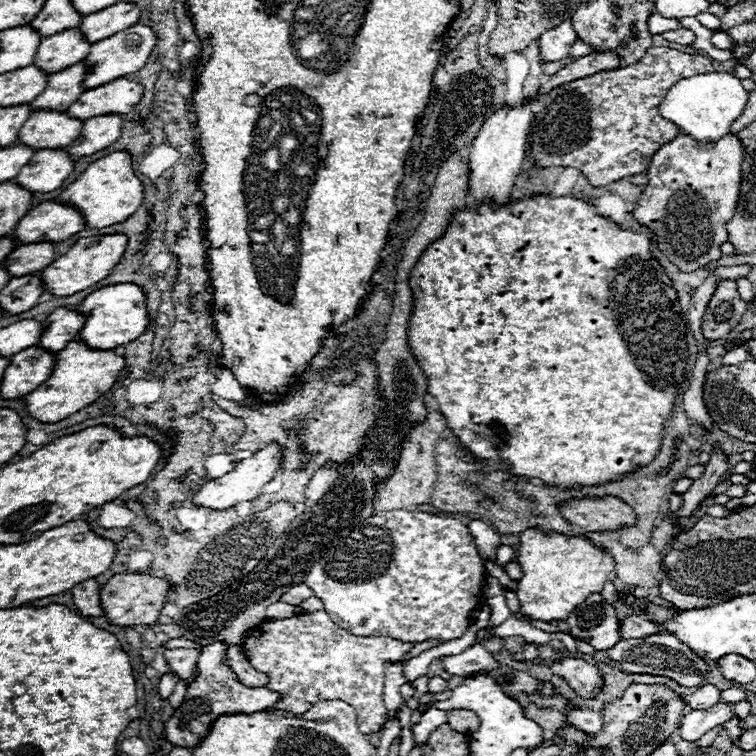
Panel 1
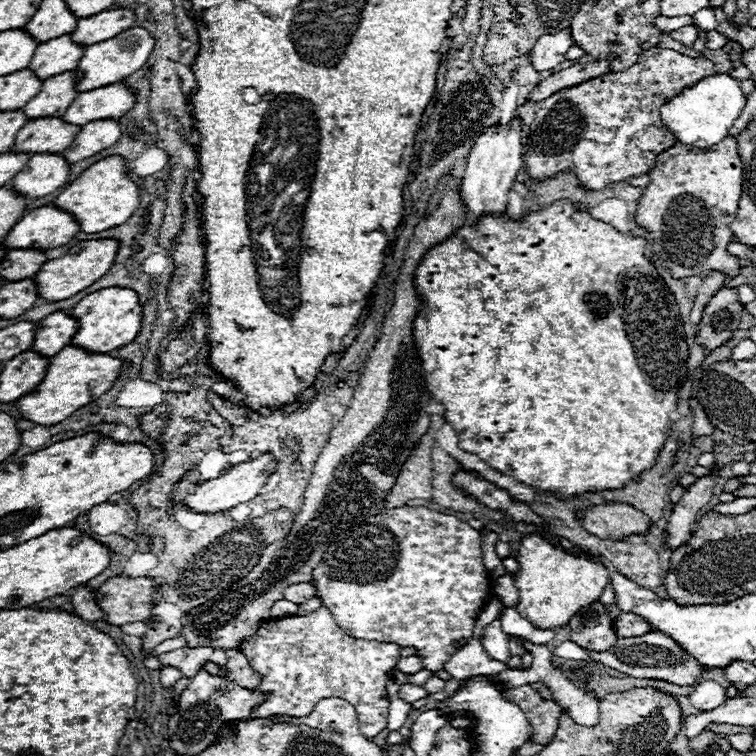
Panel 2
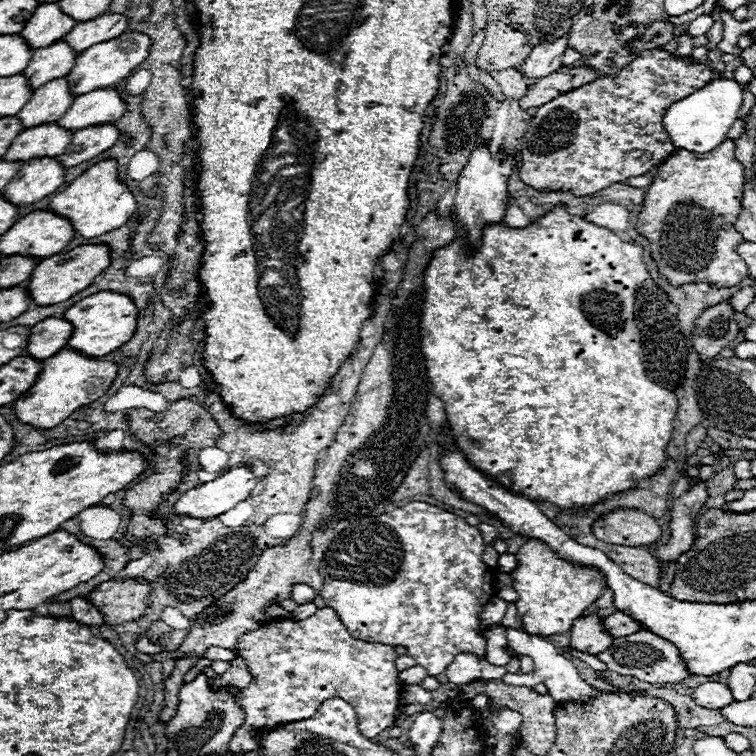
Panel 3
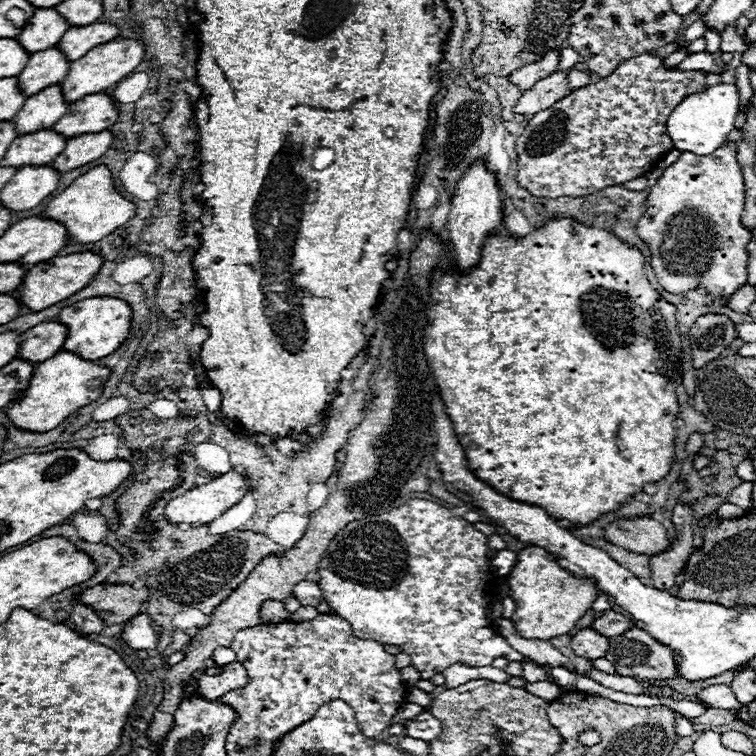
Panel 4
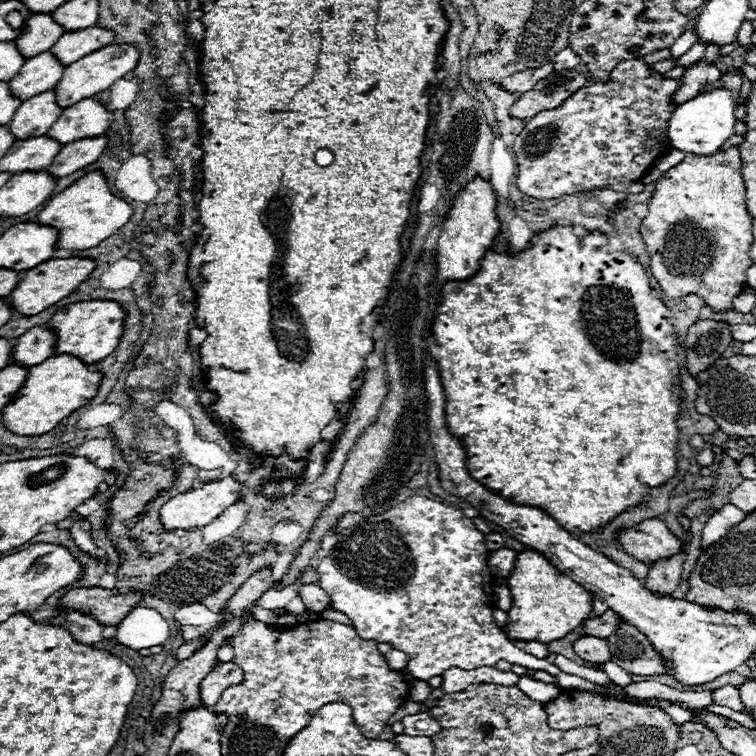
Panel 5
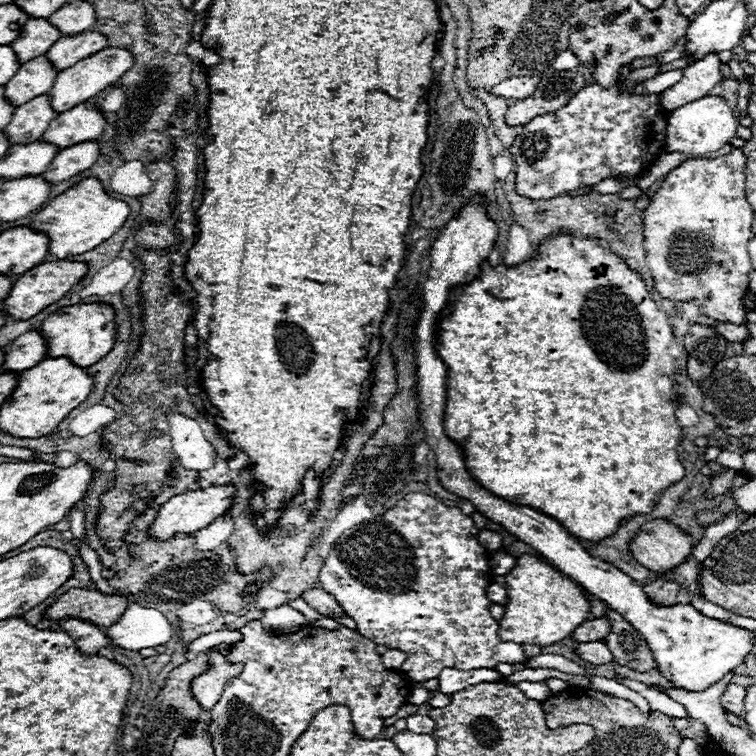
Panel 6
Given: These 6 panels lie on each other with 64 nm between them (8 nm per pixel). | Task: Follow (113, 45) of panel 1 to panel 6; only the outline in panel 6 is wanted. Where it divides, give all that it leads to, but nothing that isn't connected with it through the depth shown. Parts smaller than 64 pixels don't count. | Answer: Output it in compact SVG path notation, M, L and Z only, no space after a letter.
M104 48L102 52L94 54L94 56L88 56L86 60L80 60L78 64L66 68L66 72L58 72L56 80L54 80L54 86L50 88L48 96L50 96L50 104L54 108L54 112L66 112L82 102L86 102L88 98L96 96L100 90L108 88L110 84L114 84L126 70L132 68L132 54L128 50L122 50L122 48Z

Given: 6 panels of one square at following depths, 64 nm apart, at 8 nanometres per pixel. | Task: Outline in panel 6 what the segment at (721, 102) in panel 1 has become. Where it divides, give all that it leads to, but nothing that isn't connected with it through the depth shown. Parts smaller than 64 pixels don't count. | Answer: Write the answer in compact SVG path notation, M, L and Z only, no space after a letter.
M704 96L700 100L688 102L668 116L668 130L666 130L666 152L682 152L688 156L702 156L714 150L720 150L730 138L734 138L738 122L720 96Z

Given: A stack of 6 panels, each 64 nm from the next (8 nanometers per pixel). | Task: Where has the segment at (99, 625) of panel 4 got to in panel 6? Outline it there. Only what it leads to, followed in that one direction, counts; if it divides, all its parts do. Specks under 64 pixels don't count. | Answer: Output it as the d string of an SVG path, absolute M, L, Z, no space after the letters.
M68 618L60 624L60 630L64 630L68 636L72 636L76 648L82 654L96 656L96 654L100 654L102 648L110 646L110 640L104 636L102 628L94 626L92 622L86 622L86 620Z

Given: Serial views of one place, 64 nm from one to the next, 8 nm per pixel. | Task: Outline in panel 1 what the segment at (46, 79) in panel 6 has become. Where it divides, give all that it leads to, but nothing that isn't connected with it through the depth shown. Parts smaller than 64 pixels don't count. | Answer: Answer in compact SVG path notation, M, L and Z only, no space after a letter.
M78 28L64 30L60 34L42 38L40 48L34 56L34 66L44 70L46 74L54 74L68 66L74 66L76 62L86 58L88 52L90 52L90 44L82 40Z

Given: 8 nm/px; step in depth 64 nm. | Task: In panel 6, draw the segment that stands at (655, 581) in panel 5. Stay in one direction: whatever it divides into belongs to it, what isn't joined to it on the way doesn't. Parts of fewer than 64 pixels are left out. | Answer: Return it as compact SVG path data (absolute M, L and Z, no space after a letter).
M658 580L650 586L644 588L648 598L654 602L654 604L676 604L676 596L678 596L678 590L680 586L676 582L668 582L668 580Z

